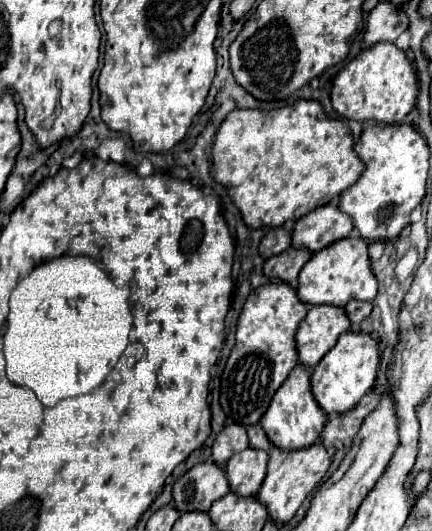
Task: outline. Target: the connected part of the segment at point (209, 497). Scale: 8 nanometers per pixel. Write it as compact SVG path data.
M201 462L175 482L173 506L179 512L207 512L229 490L223 468L213 462Z

